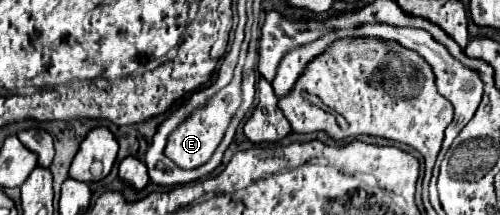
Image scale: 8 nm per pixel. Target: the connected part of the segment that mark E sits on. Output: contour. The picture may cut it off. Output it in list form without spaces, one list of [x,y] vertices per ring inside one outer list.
[[[245,49],[241,51],[241,59],[239,59],[239,63],[235,67],[231,83],[225,85],[223,89],[219,89],[205,105],[197,107],[169,135],[167,147],[165,147],[165,155],[169,159],[173,159],[179,167],[183,167],[183,169],[195,169],[195,167],[203,165],[213,155],[213,149],[217,149],[217,145],[221,143],[221,137],[223,137],[223,133],[225,133],[225,129],[229,125],[229,117],[233,117],[233,113],[237,111],[237,105],[241,105],[241,67],[243,67],[243,57],[245,57]]]

